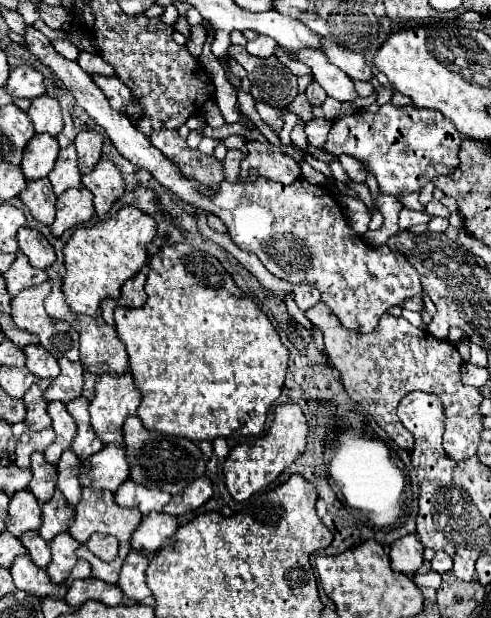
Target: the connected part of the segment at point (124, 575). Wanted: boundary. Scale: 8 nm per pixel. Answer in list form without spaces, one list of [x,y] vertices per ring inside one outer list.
[[[131,552],[123,562],[117,586],[133,602],[143,602],[145,598],[151,596],[151,590],[145,582],[147,564],[149,564],[149,558],[145,558],[143,554],[137,554],[137,552]]]

